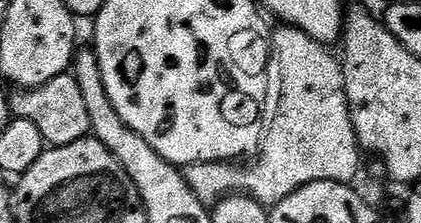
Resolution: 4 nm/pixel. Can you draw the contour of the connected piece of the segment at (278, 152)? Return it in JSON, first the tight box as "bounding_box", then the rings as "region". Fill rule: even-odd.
{"bounding_box":[183,28,362,206],"region":[[[277,28],[270,37],[271,73],[269,81],[269,108],[261,142],[254,157],[255,162],[243,168],[233,162],[204,162],[196,166],[184,167],[183,173],[189,186],[199,196],[199,200],[208,206],[217,205],[222,198],[232,193],[246,193],[262,205],[274,206],[291,192],[308,183],[331,181],[350,185],[362,171],[360,146],[351,124],[349,105],[347,104],[345,77],[341,63],[333,58],[332,49],[326,48],[302,30]]]}

